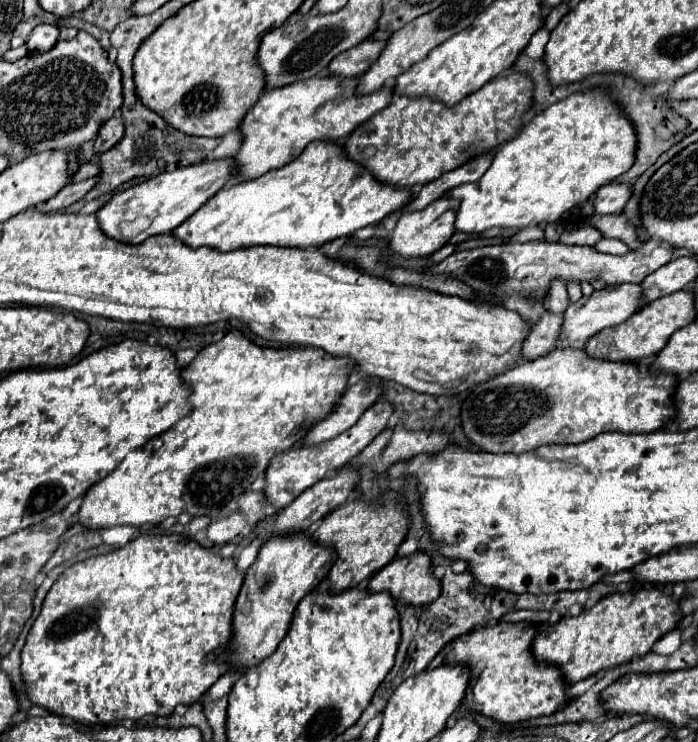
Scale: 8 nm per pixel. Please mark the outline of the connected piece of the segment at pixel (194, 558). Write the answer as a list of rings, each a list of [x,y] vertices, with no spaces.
[[[141,535],[129,541],[121,549],[75,563],[65,573],[61,573],[61,577],[49,589],[43,601],[43,609],[39,617],[35,619],[27,635],[25,647],[21,651],[21,677],[23,677],[23,685],[25,685],[25,693],[29,701],[33,705],[45,707],[47,711],[55,715],[79,721],[81,725],[115,725],[123,719],[139,721],[147,713],[171,715],[177,705],[195,703],[223,673],[227,673],[227,665],[215,663],[215,657],[229,645],[231,615],[233,615],[233,605],[239,595],[241,583],[243,583],[243,573],[237,571],[233,559],[221,559],[211,549],[203,549],[201,545],[197,545],[195,541],[183,535]]]

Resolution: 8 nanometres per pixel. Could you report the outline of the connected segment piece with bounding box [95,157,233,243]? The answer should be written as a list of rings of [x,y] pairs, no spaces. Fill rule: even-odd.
[[[229,157],[225,159],[213,159],[213,161],[201,161],[195,165],[187,165],[187,167],[177,167],[175,171],[165,171],[159,173],[135,187],[129,187],[121,193],[115,193],[95,215],[99,221],[99,229],[117,241],[123,241],[121,233],[119,233],[119,223],[125,221],[135,221],[139,215],[147,215],[149,217],[149,227],[143,229],[141,233],[137,233],[135,237],[129,239],[129,243],[141,243],[151,235],[159,235],[159,233],[171,233],[177,225],[181,225],[187,217],[191,217],[207,199],[211,199],[229,179],[231,179],[231,169],[233,163],[229,163]]]

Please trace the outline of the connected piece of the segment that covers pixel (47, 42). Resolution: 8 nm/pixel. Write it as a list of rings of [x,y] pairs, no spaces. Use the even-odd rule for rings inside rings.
[[[41,23],[41,25],[37,25],[31,31],[31,35],[25,41],[25,45],[27,45],[27,49],[31,53],[45,53],[45,51],[49,51],[57,43],[57,37],[59,37],[59,27]]]

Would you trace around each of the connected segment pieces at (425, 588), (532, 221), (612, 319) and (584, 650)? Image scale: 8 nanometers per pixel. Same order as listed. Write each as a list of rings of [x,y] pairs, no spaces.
[[[413,553],[403,559],[391,561],[367,585],[367,591],[387,591],[395,603],[425,605],[439,597],[441,585],[429,571],[431,561],[425,553]]]
[[[591,89],[585,93],[569,95],[563,101],[553,103],[543,113],[535,115],[515,139],[507,141],[497,153],[491,167],[475,183],[459,185],[447,191],[445,197],[455,197],[461,201],[455,231],[463,233],[483,233],[491,227],[523,229],[533,225],[545,225],[557,221],[565,211],[587,201],[599,187],[611,183],[623,171],[633,165],[635,157],[635,131],[623,111],[607,97],[601,89]]]
[[[625,283],[625,285],[613,285],[613,287],[593,291],[589,297],[581,297],[579,301],[571,303],[567,311],[563,313],[563,323],[559,331],[559,347],[571,345],[571,347],[583,349],[587,339],[593,337],[597,331],[623,323],[627,317],[639,311],[643,307],[643,303],[639,303],[639,297],[641,297],[641,289],[637,285]]]
[[[641,589],[641,591],[635,591],[635,593],[613,593],[609,597],[603,597],[597,605],[583,611],[581,615],[565,617],[565,619],[557,621],[555,625],[549,625],[545,631],[537,633],[535,639],[533,639],[531,651],[533,651],[535,661],[555,665],[563,673],[565,683],[573,685],[573,683],[583,681],[583,679],[599,673],[599,671],[617,667],[621,663],[631,661],[633,657],[641,657],[641,655],[649,653],[653,643],[661,635],[665,635],[667,631],[679,627],[679,621],[681,621],[681,617],[679,617],[679,599],[667,595],[661,589]]]

